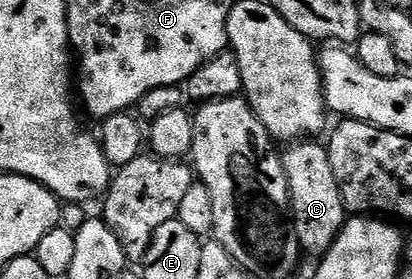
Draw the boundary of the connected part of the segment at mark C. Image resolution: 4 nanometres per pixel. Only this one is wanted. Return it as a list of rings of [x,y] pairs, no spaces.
[[[296,141],[283,148],[284,172],[292,198],[292,220],[298,233],[300,250],[305,256],[322,257],[334,245],[349,218],[344,208],[342,193],[338,189],[338,177],[334,177],[334,165],[330,165],[328,148],[320,141]]]

